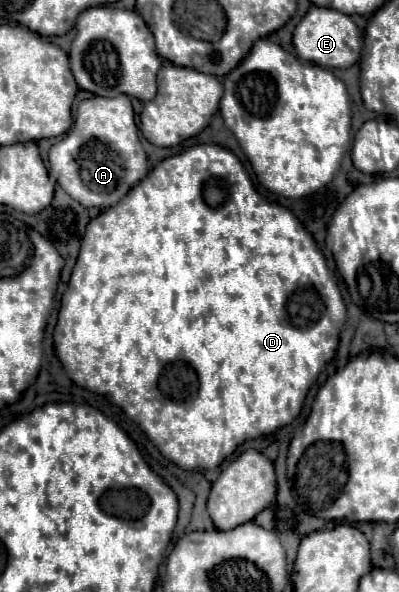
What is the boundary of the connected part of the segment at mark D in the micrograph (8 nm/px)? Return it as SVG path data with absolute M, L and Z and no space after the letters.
M195 145L157 163L153 171L143 181L139 181L117 205L105 209L99 217L89 221L69 287L61 297L53 341L59 361L77 385L87 391L105 395L113 405L119 405L125 415L145 431L149 441L161 451L165 459L173 461L181 469L195 471L215 469L243 441L271 435L279 427L289 425L299 415L303 399L309 387L315 383L319 371L333 359L343 323L345 305L337 280L301 221L283 205L263 199L255 191L241 161L229 149L219 145Z

